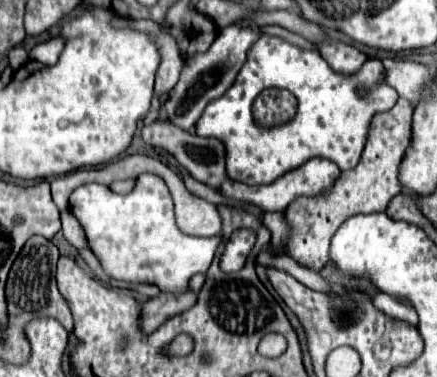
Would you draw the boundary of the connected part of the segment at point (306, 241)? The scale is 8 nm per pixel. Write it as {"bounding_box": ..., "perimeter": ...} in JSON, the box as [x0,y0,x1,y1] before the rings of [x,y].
{"bounding_box":[286,98,414,272],"perimeter":[[[400,98],[392,110],[376,114],[358,166],[342,172],[330,190],[312,198],[310,196],[296,198],[286,208],[286,216],[292,226],[292,238],[286,246],[288,256],[292,256],[302,266],[320,272],[322,266],[328,262],[330,238],[346,218],[354,214],[384,212],[388,202],[402,192],[402,184],[398,176],[400,176],[402,158],[412,140],[412,114],[414,114],[414,106],[404,98]]]}

